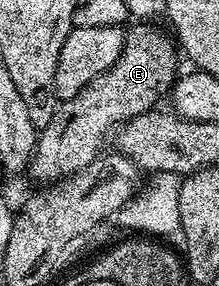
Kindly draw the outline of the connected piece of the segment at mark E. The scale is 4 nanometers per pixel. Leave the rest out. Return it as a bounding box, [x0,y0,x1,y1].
[27,22,179,186]

